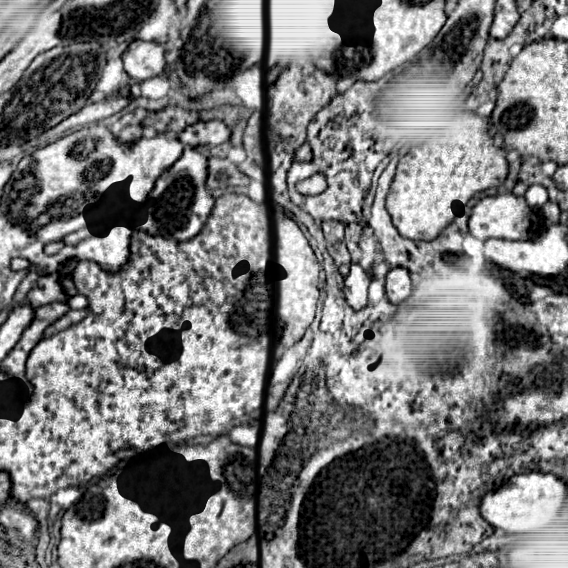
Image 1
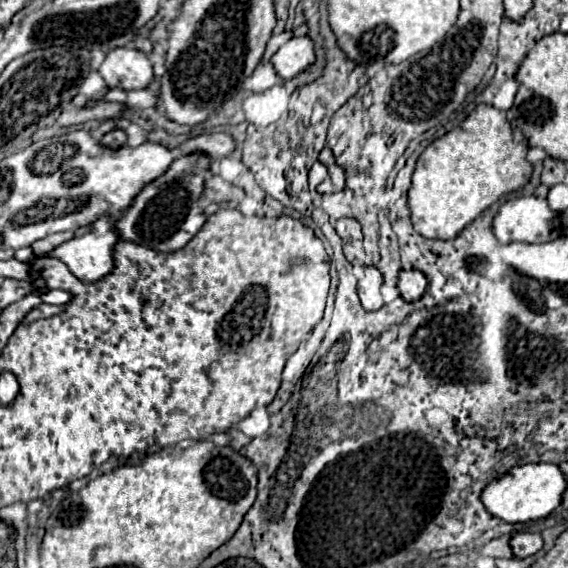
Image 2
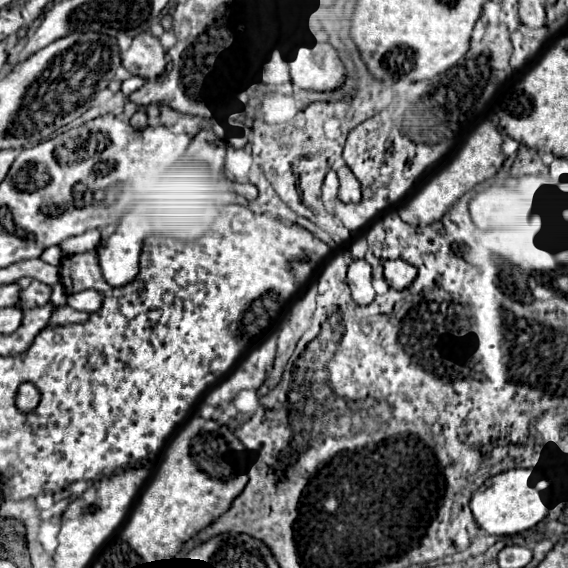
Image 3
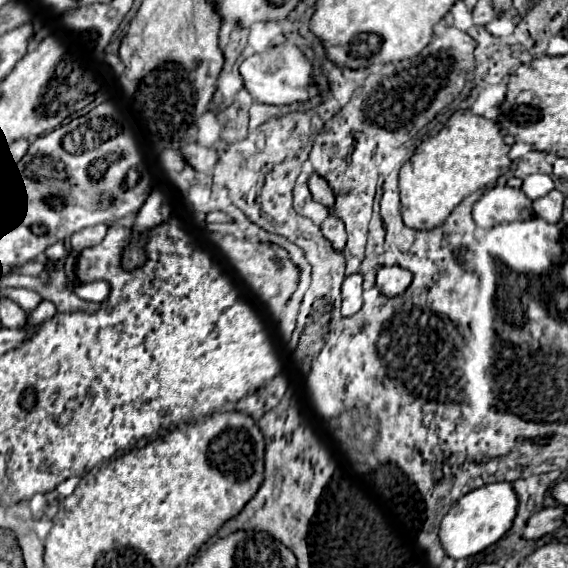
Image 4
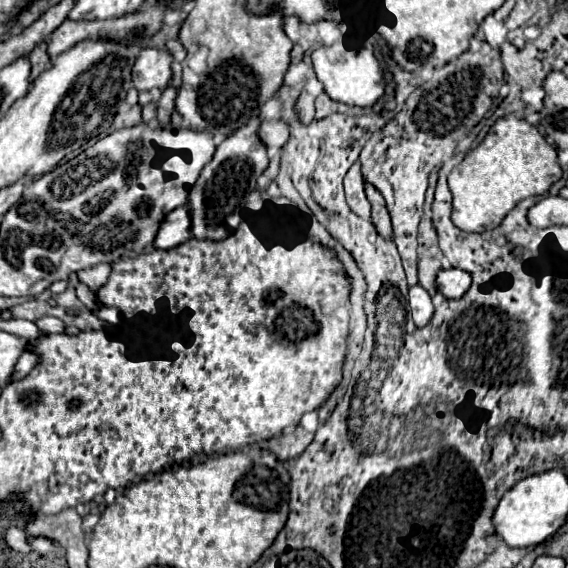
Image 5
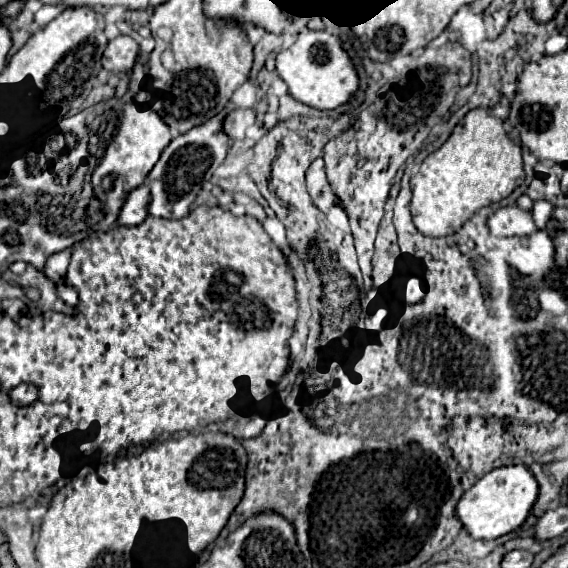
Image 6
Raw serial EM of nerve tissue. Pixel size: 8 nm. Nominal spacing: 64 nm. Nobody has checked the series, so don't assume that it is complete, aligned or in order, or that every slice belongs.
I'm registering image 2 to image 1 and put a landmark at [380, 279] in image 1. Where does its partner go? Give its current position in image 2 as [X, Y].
[394, 277]

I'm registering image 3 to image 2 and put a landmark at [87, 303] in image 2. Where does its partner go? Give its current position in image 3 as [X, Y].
[114, 308]

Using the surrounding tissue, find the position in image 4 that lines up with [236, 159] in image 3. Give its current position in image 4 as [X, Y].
[196, 185]

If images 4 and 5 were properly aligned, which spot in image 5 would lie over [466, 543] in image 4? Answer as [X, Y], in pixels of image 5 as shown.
[529, 531]

